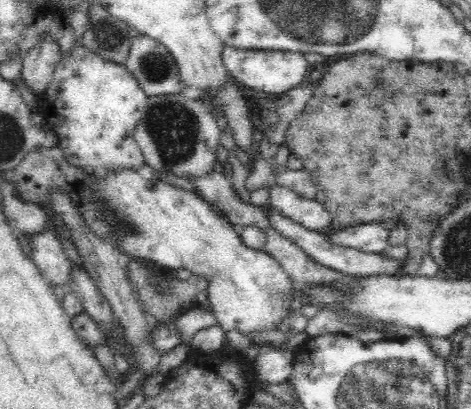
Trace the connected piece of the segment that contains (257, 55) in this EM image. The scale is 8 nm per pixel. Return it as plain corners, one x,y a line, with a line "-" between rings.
227,45
223,48
222,60
227,71
236,82
245,85
253,90
261,90
268,94
282,95
284,92
297,87
303,77
307,75
312,67
305,60
302,53
283,52
271,50
251,50
237,49

